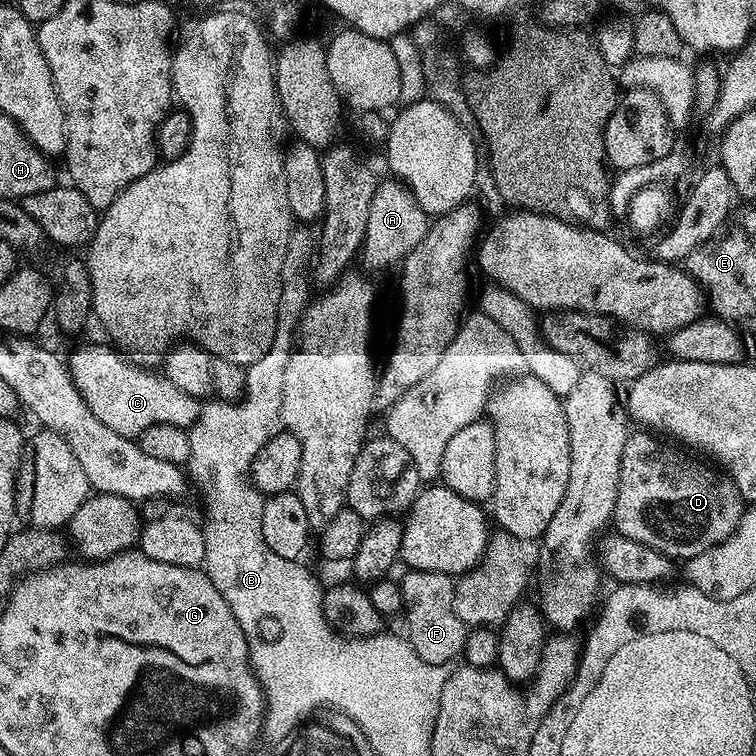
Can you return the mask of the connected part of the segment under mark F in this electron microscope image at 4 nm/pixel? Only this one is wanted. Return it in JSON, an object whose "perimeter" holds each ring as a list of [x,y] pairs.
{"perimeter":[[[405,571],[404,580],[399,581],[404,595],[402,616],[408,619],[406,639],[413,650],[427,664],[447,664],[455,661],[464,651],[466,625],[454,614],[453,577],[441,572]]]}

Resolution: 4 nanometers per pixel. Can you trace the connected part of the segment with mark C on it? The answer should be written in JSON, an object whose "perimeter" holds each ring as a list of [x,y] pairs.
{"perimeter":[[[88,344],[85,348],[76,348],[72,352],[72,357],[67,357],[68,373],[72,376],[74,386],[80,392],[80,397],[94,410],[94,414],[110,430],[118,430],[118,434],[139,438],[144,431],[159,423],[170,423],[185,429],[191,428],[193,422],[198,418],[202,404],[195,400],[186,390],[178,390],[174,382],[170,382],[163,374],[156,376],[152,372],[147,372],[144,368],[135,368],[132,364],[127,364],[119,351],[111,352],[108,348],[103,348],[100,344]]]}

